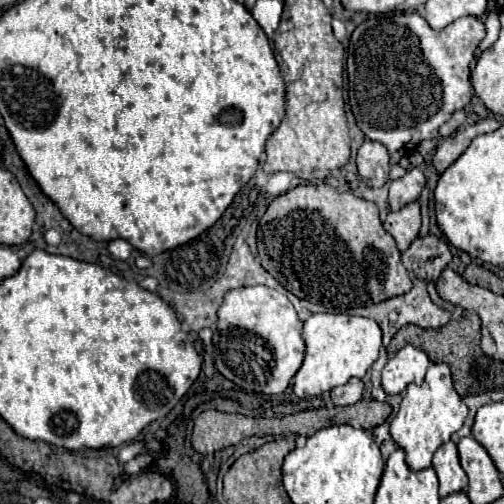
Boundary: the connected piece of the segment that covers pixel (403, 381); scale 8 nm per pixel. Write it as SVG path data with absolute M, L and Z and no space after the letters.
M405 345L395 357L391 357L383 369L383 391L387 395L399 395L407 389L409 383L421 385L425 371L429 367L429 357L413 345Z

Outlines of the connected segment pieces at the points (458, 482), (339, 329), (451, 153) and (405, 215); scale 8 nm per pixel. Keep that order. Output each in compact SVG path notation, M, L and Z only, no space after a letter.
M447 441L437 449L433 455L433 469L439 479L439 497L447 497L451 493L467 491L467 475L459 465L457 445L453 441Z
M313 313L303 327L307 345L305 361L293 377L293 391L301 399L317 397L337 385L345 385L351 377L363 377L375 363L381 349L381 329L373 319L343 313Z
M487 117L487 119L483 119L483 121L477 121L477 123L473 123L473 125L467 125L467 127L459 129L455 135L447 137L441 145L437 145L435 155L431 157L433 169L435 169L437 173L443 173L451 163L455 163L455 161L461 157L461 153L469 147L469 143L471 143L477 135L495 131L499 125L501 125L499 121Z
M413 201L409 205L405 205L401 211L393 213L389 211L383 227L393 235L399 251L403 253L405 249L409 249L409 245L417 239L419 227L421 227L421 211L419 211L419 203Z

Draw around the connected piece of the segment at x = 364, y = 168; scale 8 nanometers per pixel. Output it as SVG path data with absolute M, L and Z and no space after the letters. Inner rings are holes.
M365 139L355 161L357 171L367 187L383 187L389 181L389 153L381 143Z

